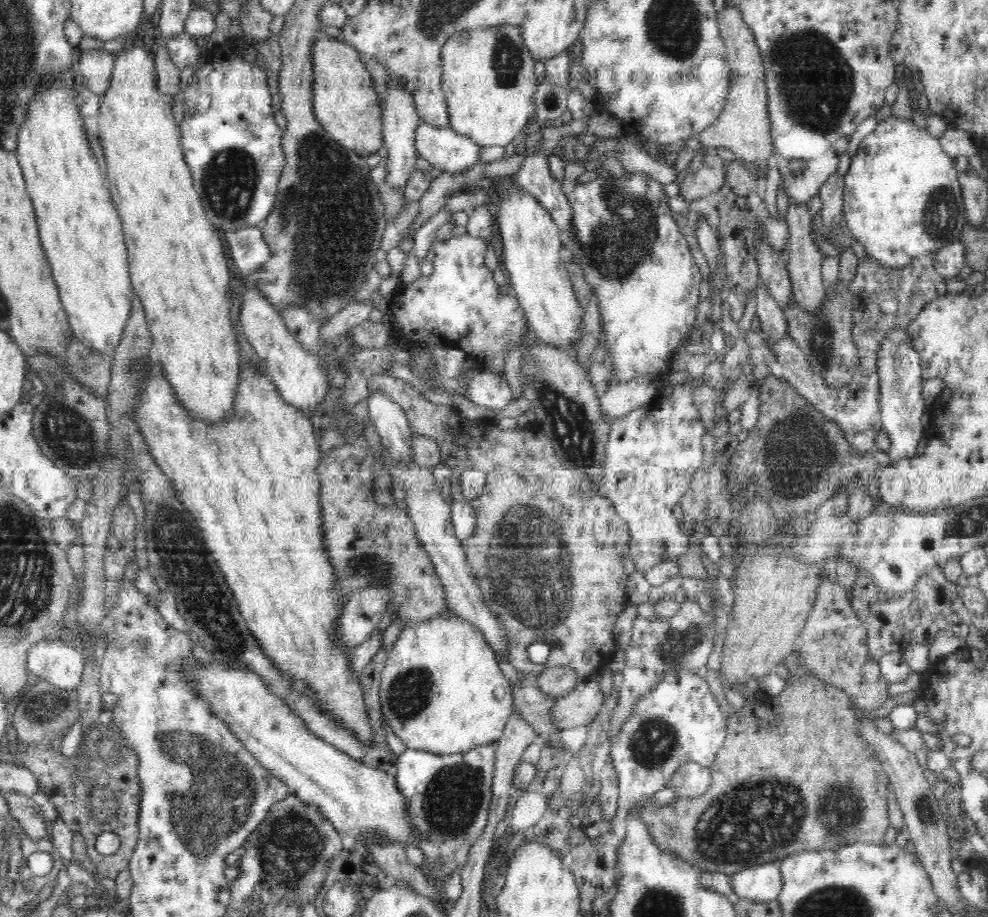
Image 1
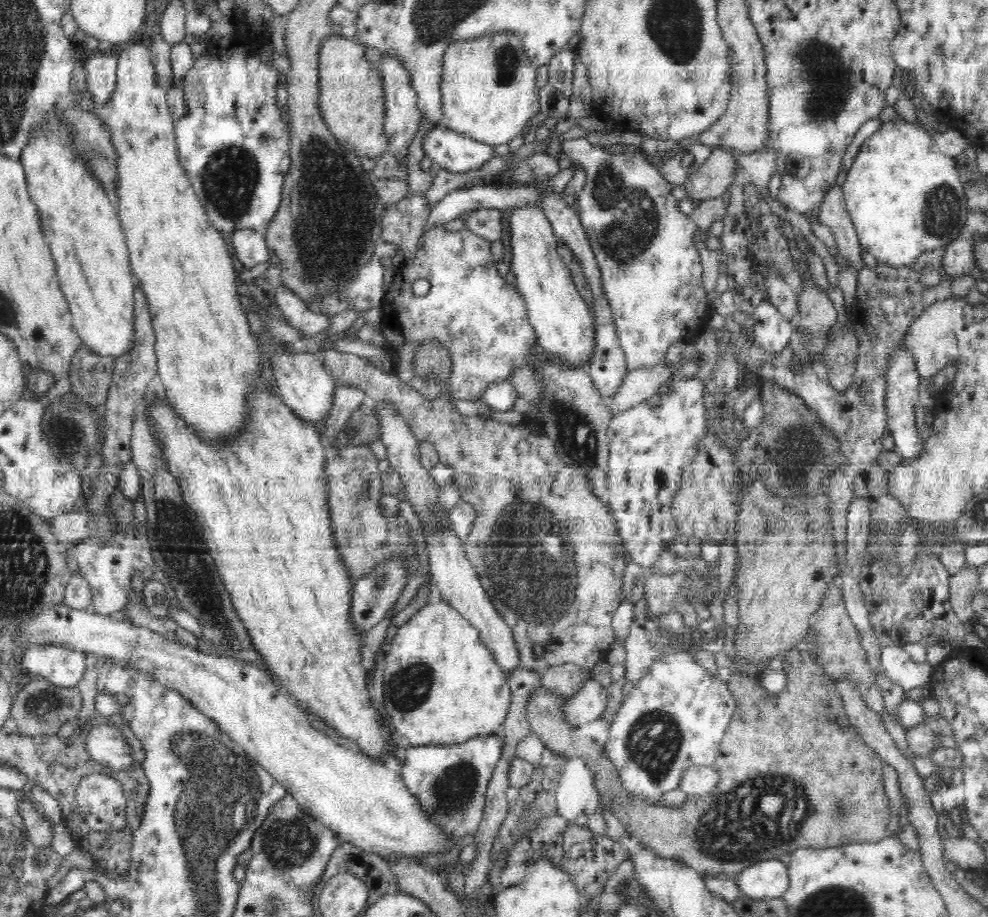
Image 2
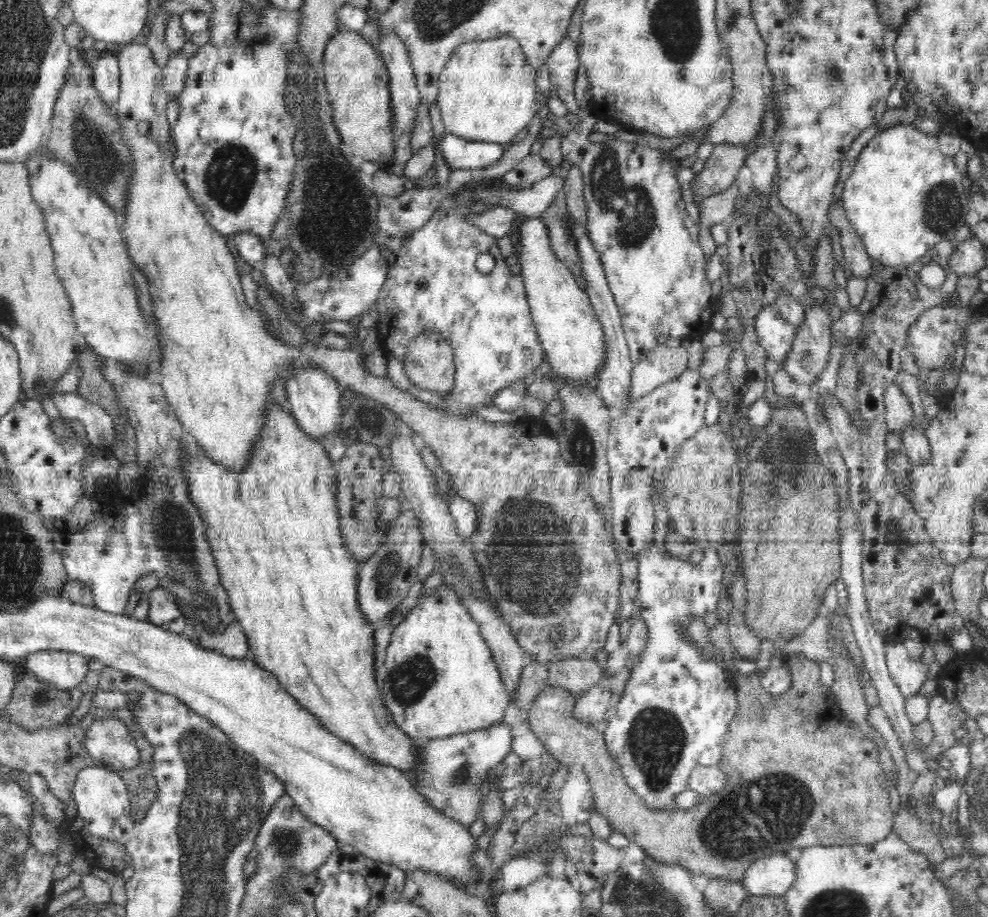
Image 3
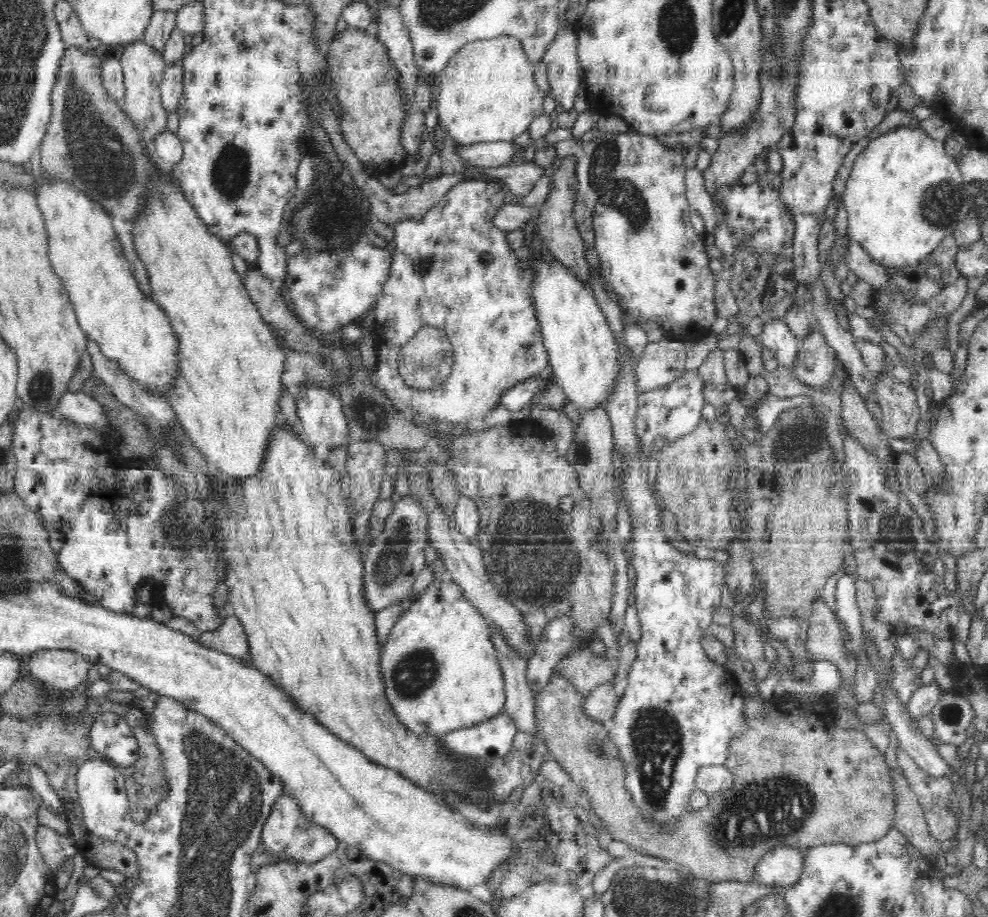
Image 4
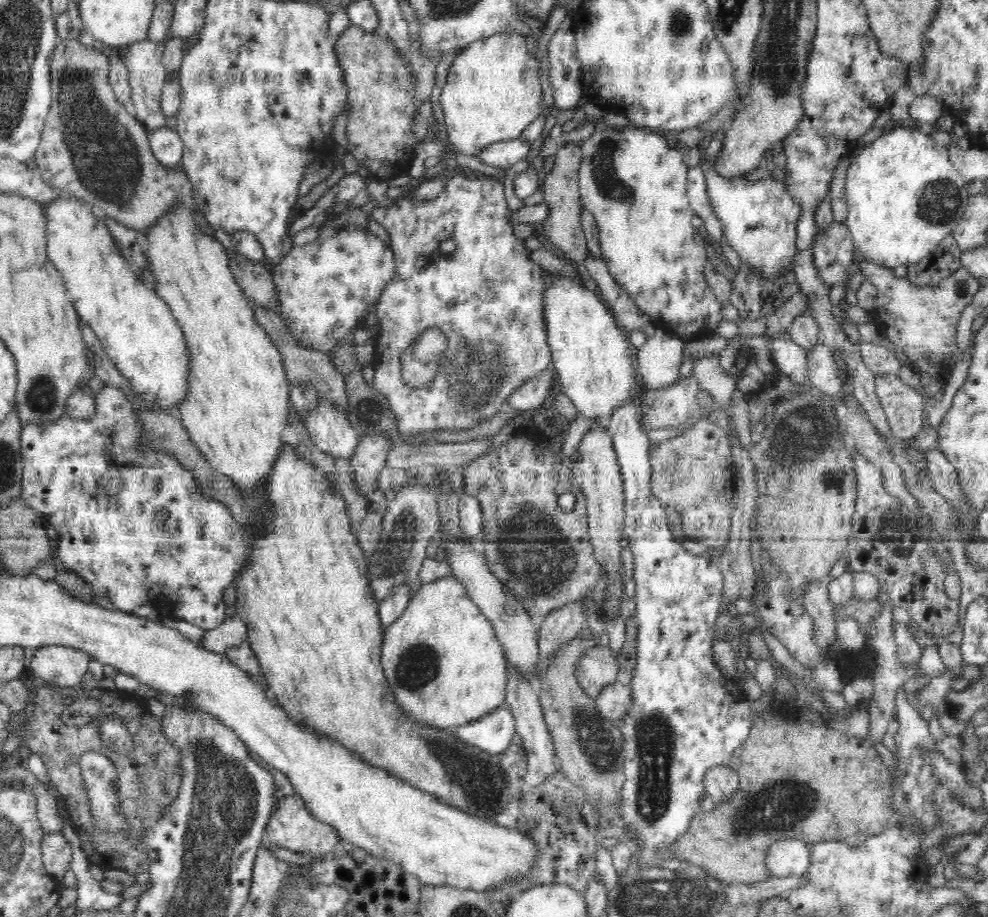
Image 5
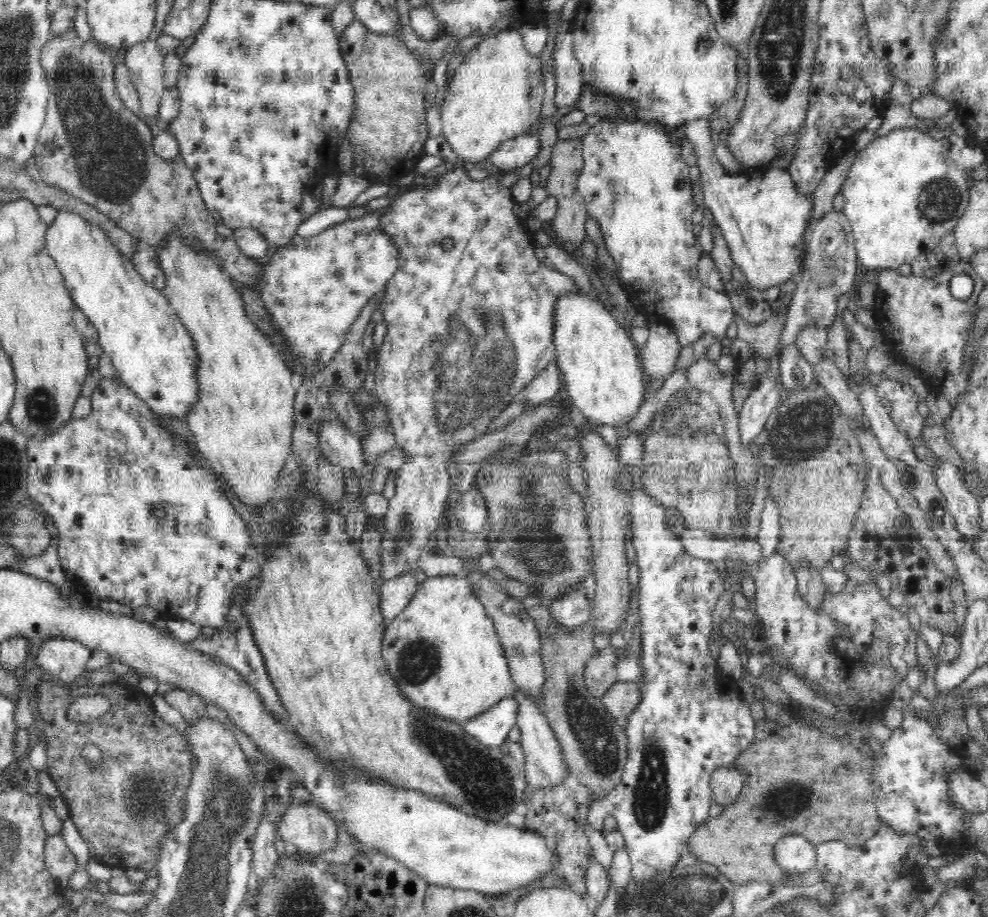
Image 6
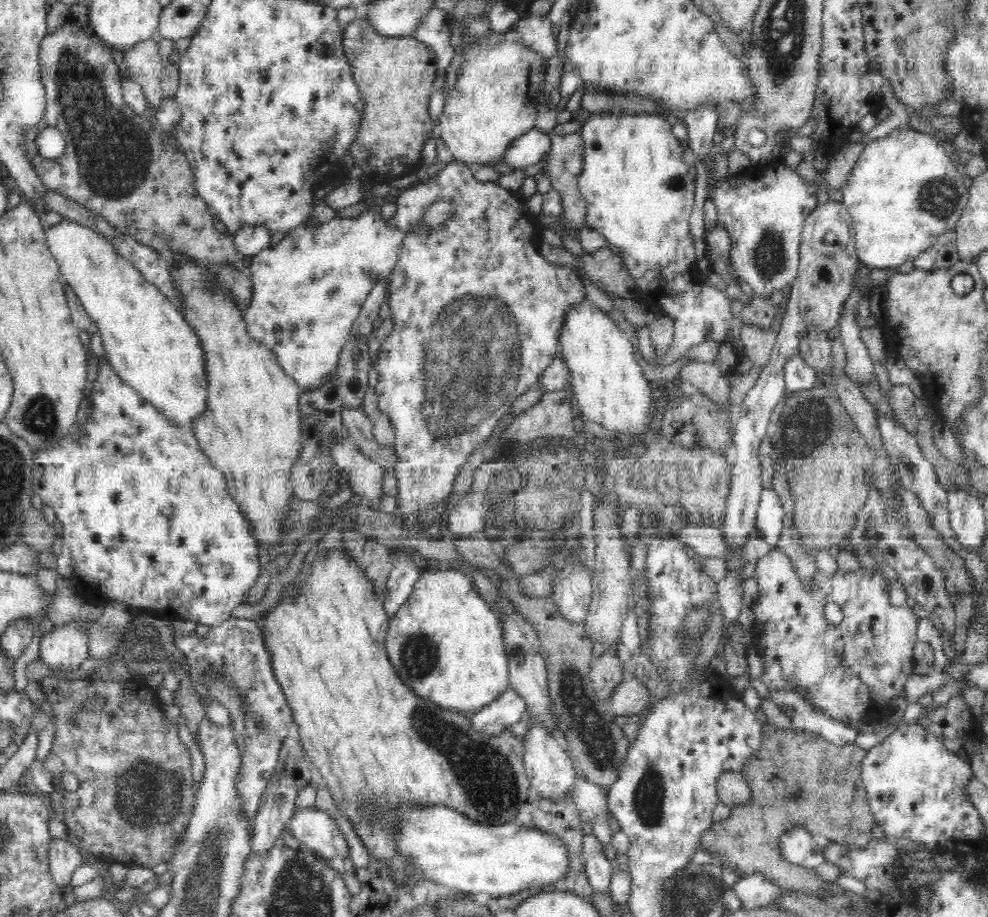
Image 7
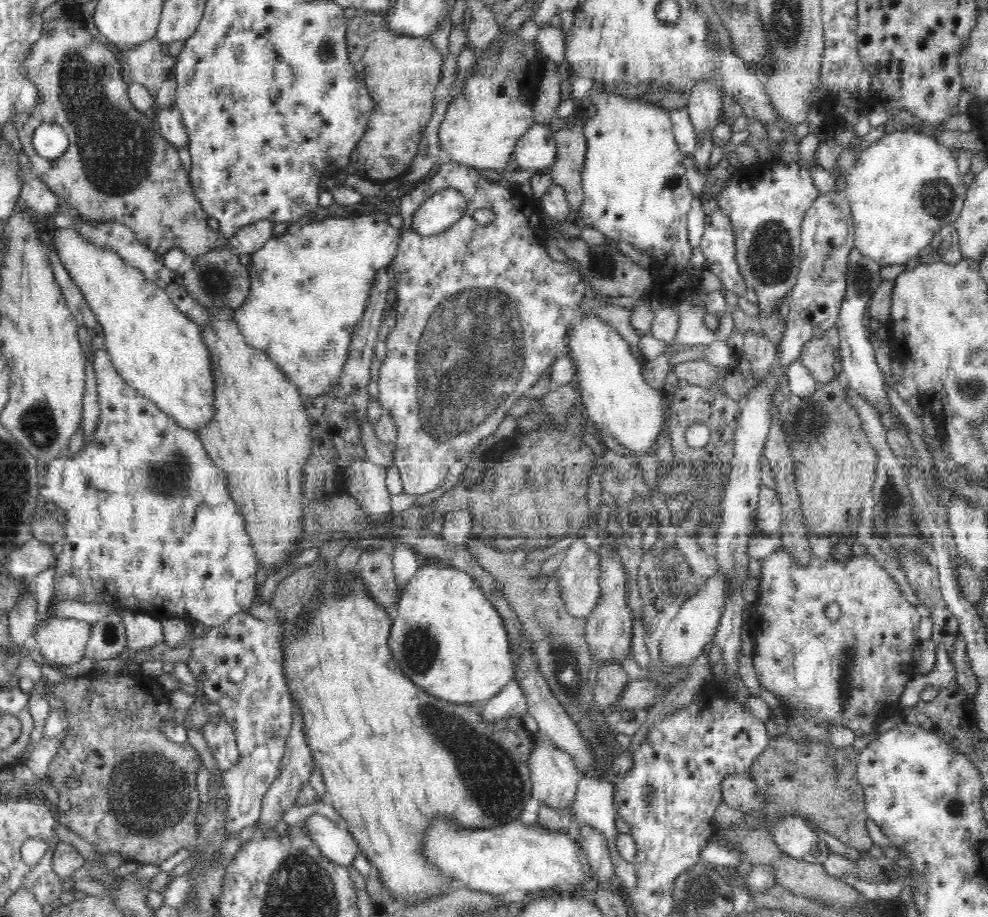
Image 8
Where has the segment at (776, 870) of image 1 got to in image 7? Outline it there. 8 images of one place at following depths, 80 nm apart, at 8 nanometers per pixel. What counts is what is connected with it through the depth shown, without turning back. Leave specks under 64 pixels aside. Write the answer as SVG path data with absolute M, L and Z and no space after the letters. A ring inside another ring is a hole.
M801 826L790 828L779 838L779 849L783 859L792 865L807 869L815 869L824 863L823 850L825 848L826 846L818 844L814 836Z

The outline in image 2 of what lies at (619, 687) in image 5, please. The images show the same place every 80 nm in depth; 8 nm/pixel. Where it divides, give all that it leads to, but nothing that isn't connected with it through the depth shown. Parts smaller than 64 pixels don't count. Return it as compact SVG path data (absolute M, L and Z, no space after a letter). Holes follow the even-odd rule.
M587 680L580 690L568 698L561 706L564 720L576 728L601 718L608 704L608 690L600 682Z

